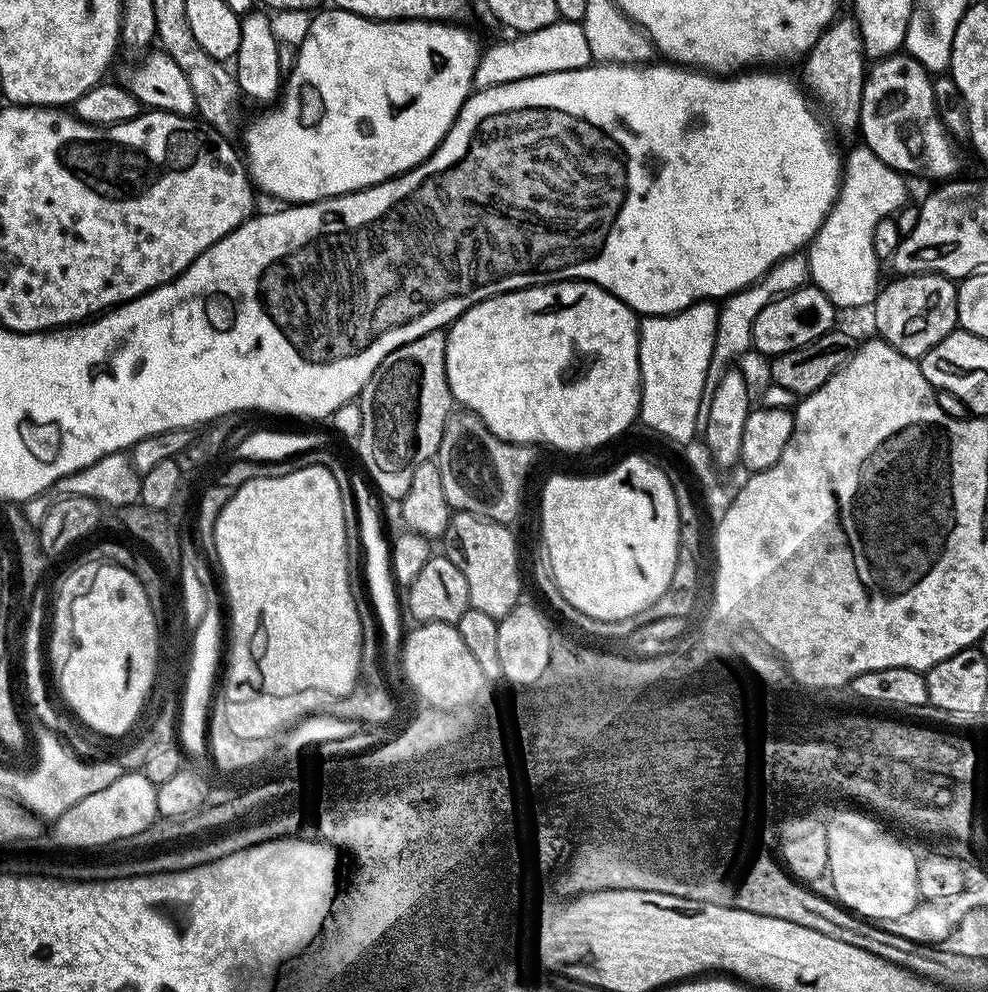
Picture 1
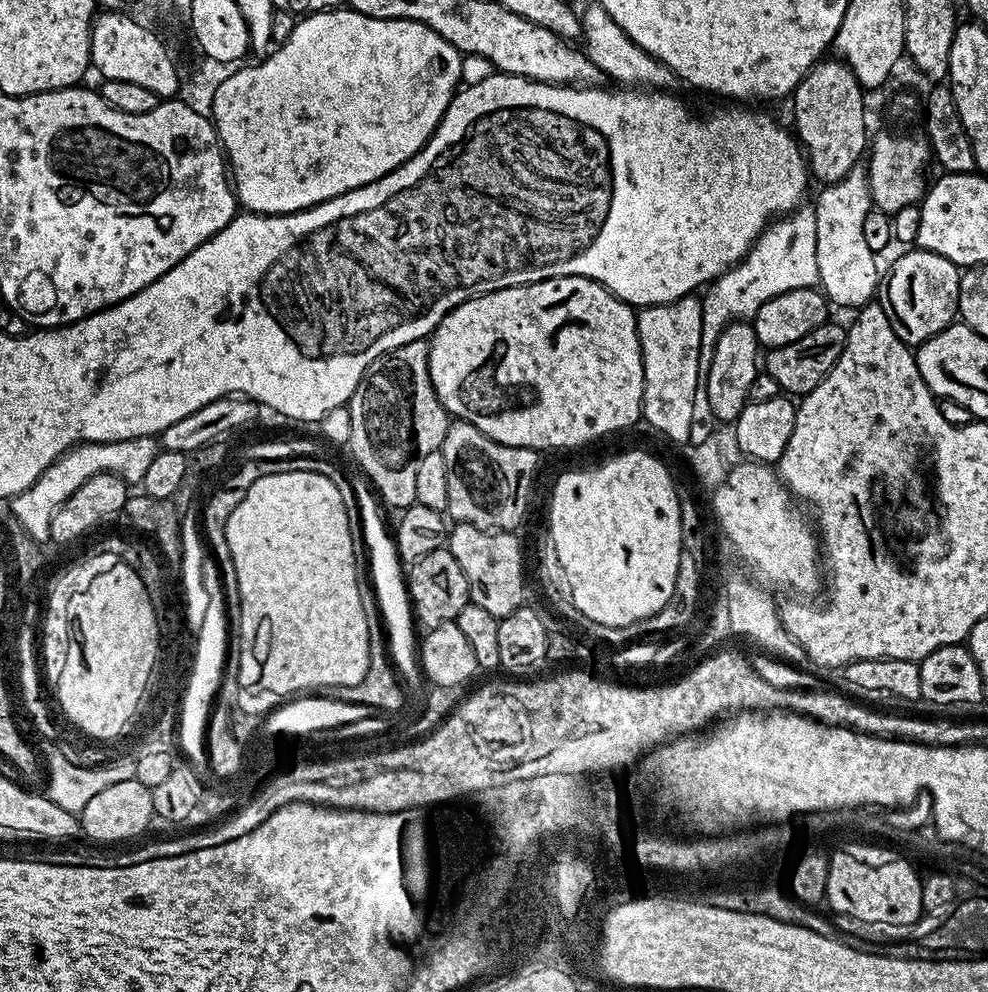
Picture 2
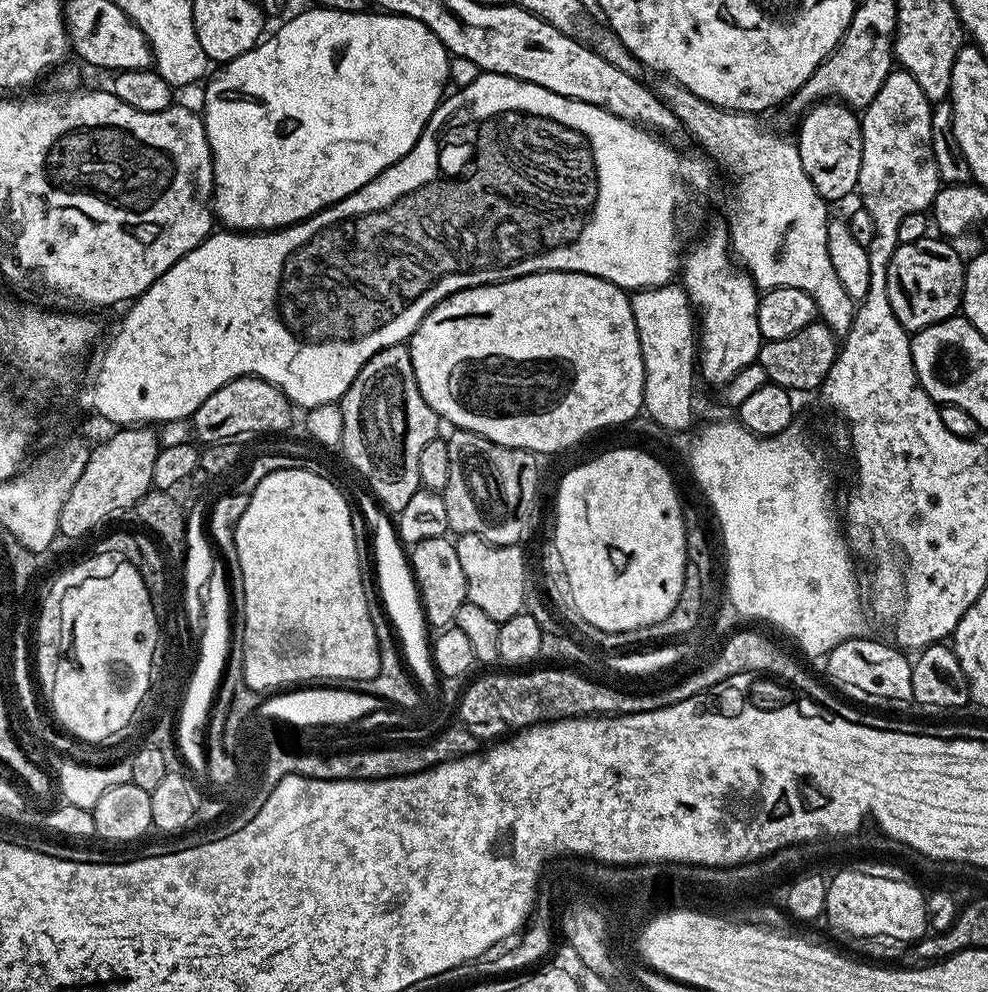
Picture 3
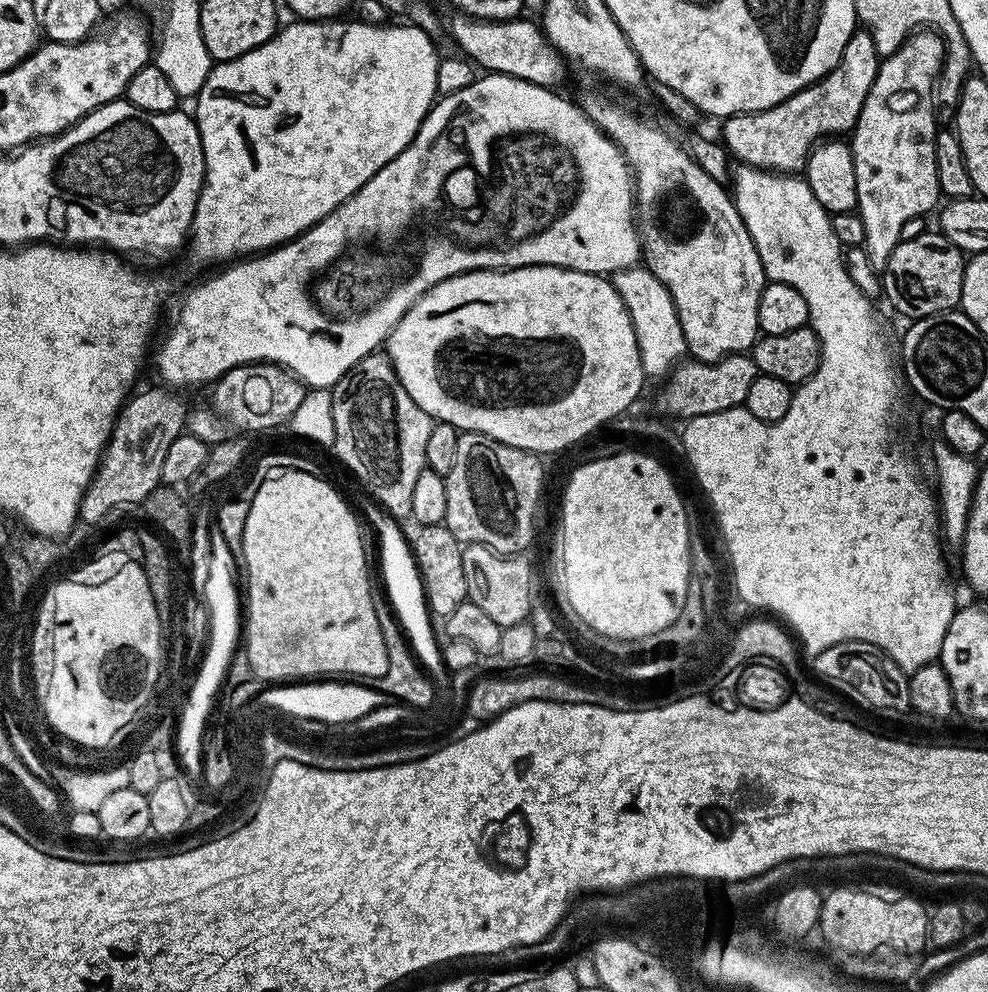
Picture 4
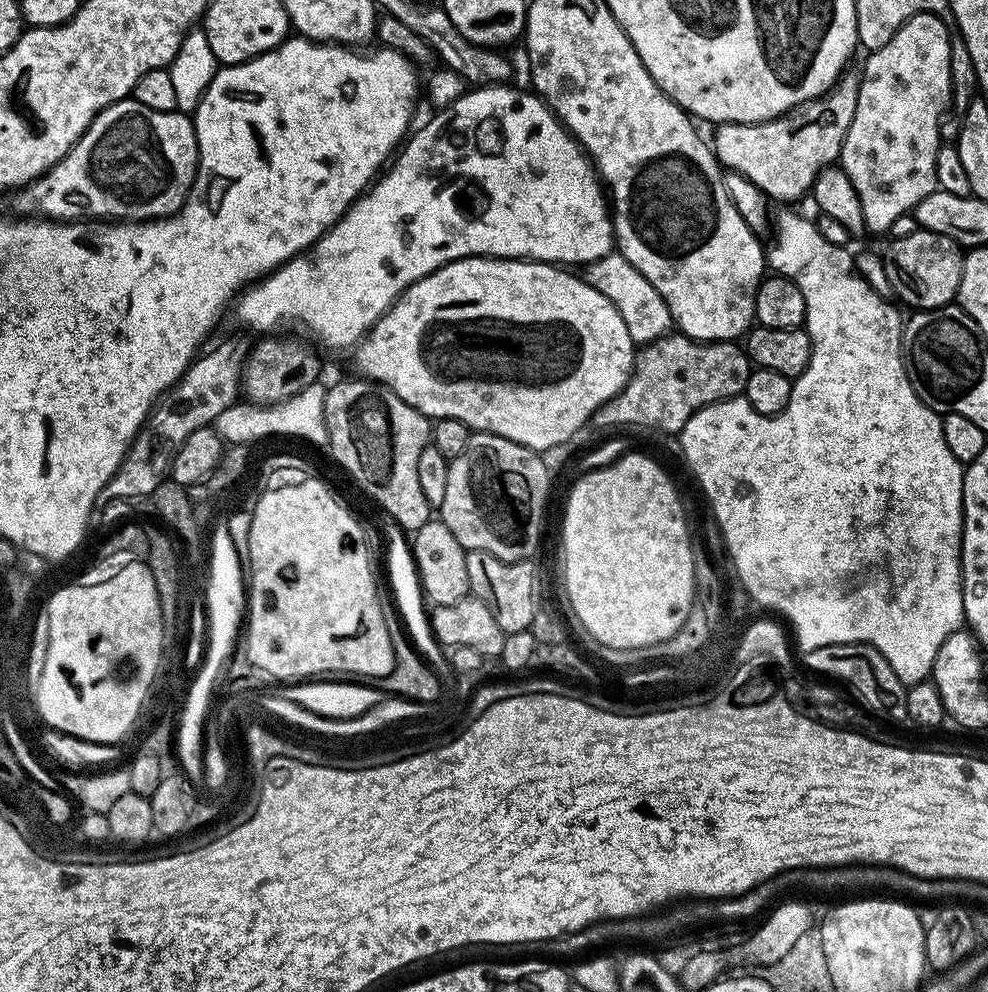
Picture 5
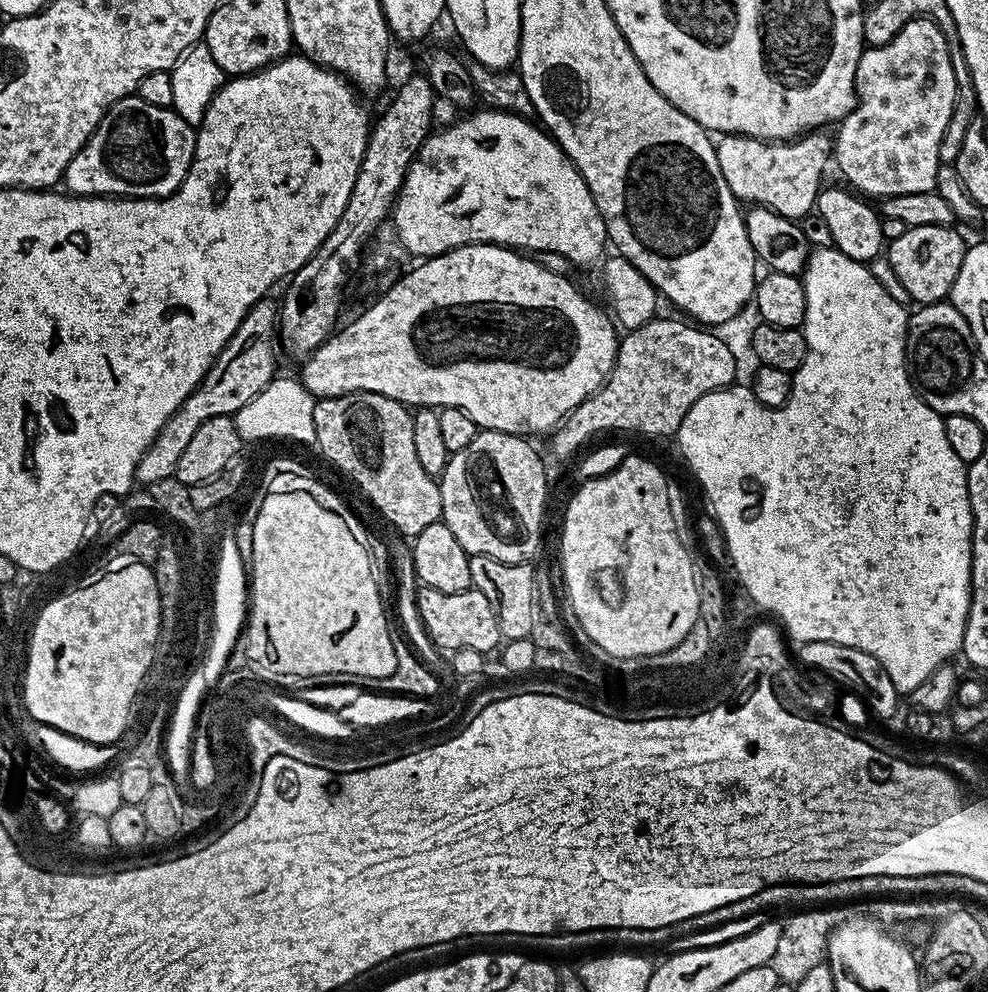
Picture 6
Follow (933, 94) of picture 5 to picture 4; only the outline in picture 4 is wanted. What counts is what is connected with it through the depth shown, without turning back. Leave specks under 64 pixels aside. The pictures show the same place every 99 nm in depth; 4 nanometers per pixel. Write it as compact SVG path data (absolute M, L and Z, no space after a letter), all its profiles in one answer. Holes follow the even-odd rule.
M917 30L911 33L908 39L897 48L896 53L881 59L880 69L874 78L874 86L870 86L870 94L866 94L862 114L850 133L854 178L858 186L856 208L866 226L863 249L870 258L870 266L874 266L878 274L883 273L890 254L900 245L900 235L905 222L910 222L910 218L915 216L927 217L928 211L932 207L935 209L942 200L938 170L934 162L938 125L936 116L932 112L932 94L943 64L944 40L939 32Z

